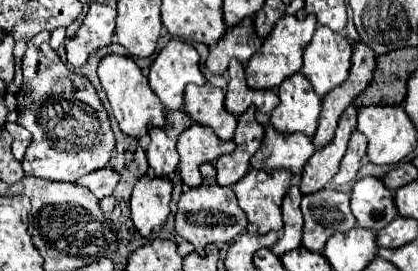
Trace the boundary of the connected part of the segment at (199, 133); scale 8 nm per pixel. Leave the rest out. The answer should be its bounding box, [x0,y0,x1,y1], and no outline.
[177,123,235,187]

